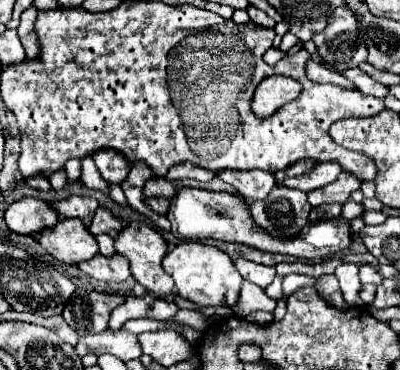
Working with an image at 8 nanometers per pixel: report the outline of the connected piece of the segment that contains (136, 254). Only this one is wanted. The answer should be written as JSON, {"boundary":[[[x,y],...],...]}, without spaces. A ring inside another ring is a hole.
{"boundary":[[[135,221],[135,223],[129,223],[121,233],[119,237],[115,239],[115,251],[123,257],[129,259],[131,263],[131,273],[135,277],[135,281],[139,281],[147,291],[151,291],[155,297],[167,297],[173,293],[173,279],[163,271],[161,267],[161,261],[167,253],[167,243],[165,239],[161,237],[161,233],[157,229],[153,229],[151,225],[147,223],[141,223],[141,221]]]}

